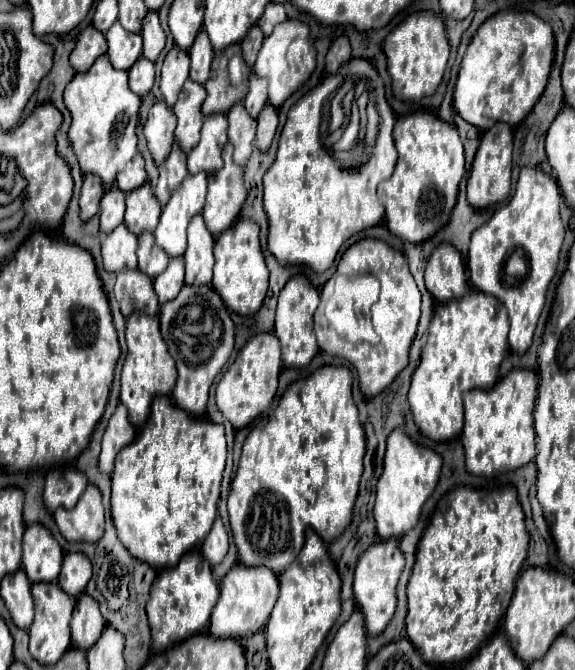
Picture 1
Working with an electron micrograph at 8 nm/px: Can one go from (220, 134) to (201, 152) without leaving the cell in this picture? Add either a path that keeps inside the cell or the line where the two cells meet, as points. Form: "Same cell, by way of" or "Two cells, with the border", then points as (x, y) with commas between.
Same cell, by way of (212, 129)

